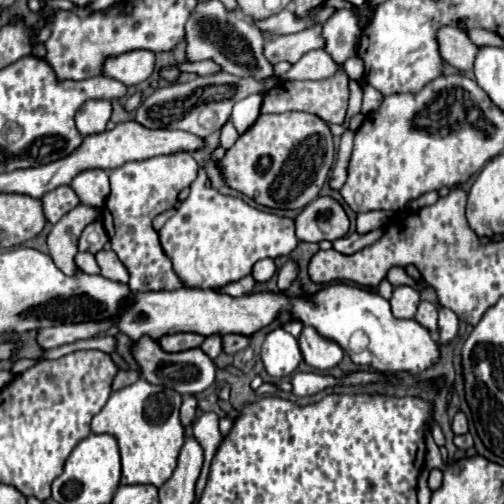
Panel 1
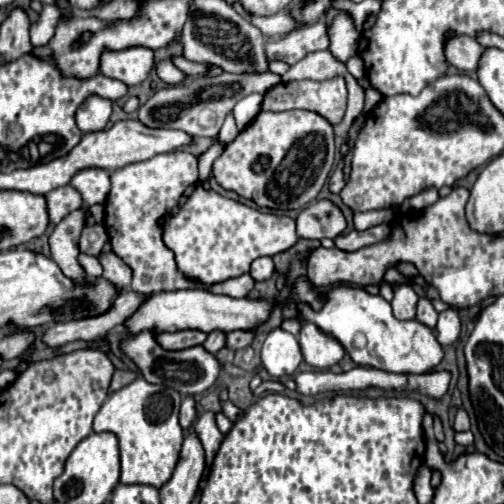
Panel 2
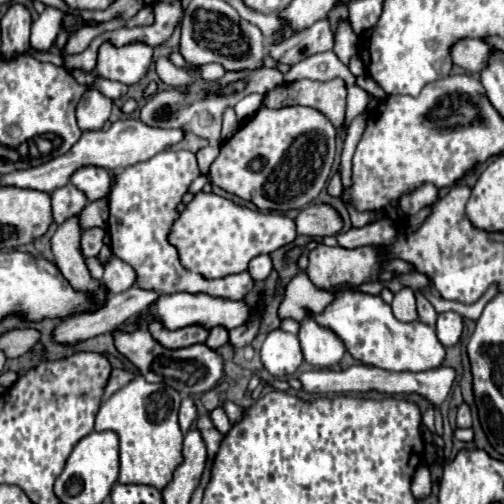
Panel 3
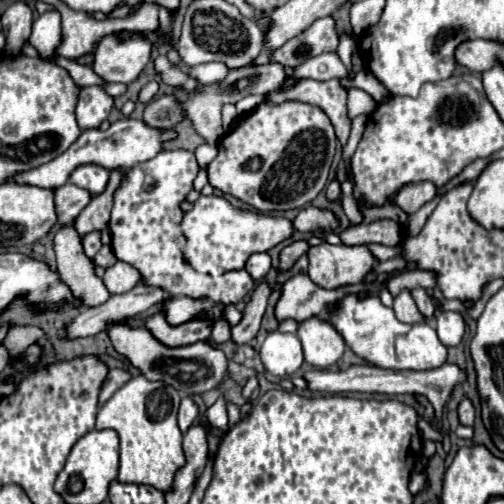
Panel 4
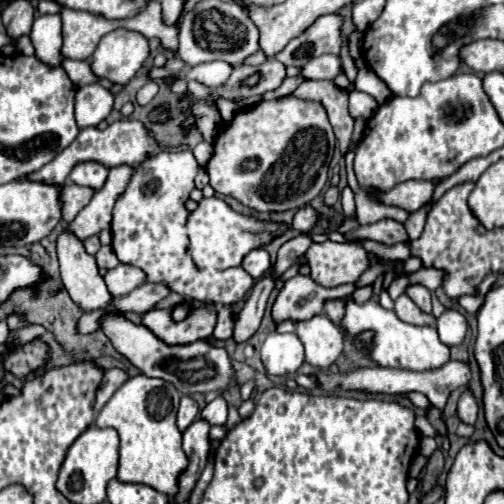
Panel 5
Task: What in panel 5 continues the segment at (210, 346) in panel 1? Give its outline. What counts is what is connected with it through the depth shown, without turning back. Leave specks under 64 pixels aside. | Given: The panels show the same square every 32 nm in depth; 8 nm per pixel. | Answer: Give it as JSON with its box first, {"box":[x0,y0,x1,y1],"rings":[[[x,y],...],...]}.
{"box":[212,312,234,340],"rings":[[[220,312],[212,336],[216,340],[228,340],[232,336],[232,330],[234,330],[234,324],[232,324],[232,320],[228,320],[228,312]]]}

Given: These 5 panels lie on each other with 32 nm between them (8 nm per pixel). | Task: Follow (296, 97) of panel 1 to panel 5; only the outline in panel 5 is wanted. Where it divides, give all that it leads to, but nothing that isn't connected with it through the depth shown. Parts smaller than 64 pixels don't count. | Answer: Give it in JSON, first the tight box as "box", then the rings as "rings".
{"box":[290,80,350,124],"rings":[[[304,80],[290,96],[320,102],[330,118],[330,124],[346,124],[350,120],[348,92],[338,88],[332,80]]]}

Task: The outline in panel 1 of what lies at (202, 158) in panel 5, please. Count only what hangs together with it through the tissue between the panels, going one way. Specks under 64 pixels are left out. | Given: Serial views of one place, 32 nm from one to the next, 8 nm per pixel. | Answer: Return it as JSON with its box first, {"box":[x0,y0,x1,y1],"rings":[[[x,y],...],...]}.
{"box":[158,168,296,290],"rings":[[[204,168],[190,184],[190,196],[176,208],[174,216],[158,232],[160,246],[172,262],[172,270],[184,288],[218,290],[252,272],[252,266],[262,258],[288,256],[296,246],[294,222],[270,212],[252,208],[242,198],[220,194],[206,188]]]}

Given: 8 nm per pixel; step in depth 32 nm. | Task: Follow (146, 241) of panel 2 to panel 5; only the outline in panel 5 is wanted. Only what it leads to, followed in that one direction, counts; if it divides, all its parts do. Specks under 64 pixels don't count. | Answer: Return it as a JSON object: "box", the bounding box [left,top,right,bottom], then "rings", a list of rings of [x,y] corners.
{"box":[110,150,254,304],"rings":[[[162,150],[152,160],[138,164],[126,190],[114,204],[110,224],[112,250],[120,262],[140,268],[148,282],[166,284],[170,286],[170,292],[188,296],[192,300],[208,300],[212,304],[236,304],[244,300],[254,282],[244,268],[230,268],[228,272],[210,274],[200,272],[192,260],[188,260],[188,236],[184,236],[184,220],[188,218],[188,210],[184,204],[194,190],[196,172],[198,162],[190,150]]]}

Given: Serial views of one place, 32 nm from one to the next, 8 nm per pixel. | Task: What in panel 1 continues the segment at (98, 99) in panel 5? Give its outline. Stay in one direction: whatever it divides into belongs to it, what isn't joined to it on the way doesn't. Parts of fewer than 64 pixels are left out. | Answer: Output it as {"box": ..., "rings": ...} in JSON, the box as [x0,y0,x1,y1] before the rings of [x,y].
{"box":[76,100,112,136],"rings":[[[88,100],[76,114],[76,128],[82,136],[100,134],[106,130],[112,106],[108,100]]]}

